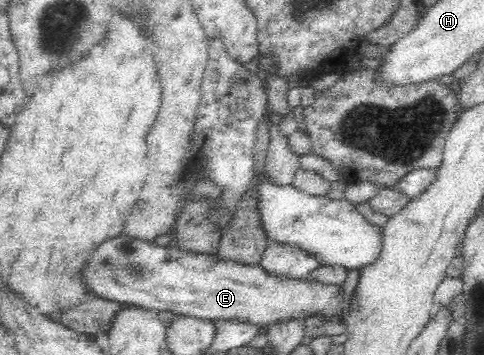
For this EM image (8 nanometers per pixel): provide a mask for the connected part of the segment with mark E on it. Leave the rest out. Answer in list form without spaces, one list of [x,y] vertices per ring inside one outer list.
[[[125,234],[118,235],[117,237],[108,239],[101,243],[99,247],[93,252],[92,260],[88,263],[88,266],[84,267],[84,277],[86,277],[86,282],[91,293],[96,296],[108,299],[109,301],[116,301],[123,304],[129,304],[131,306],[137,306],[143,310],[151,310],[157,313],[166,311],[175,314],[176,316],[187,316],[197,319],[212,321],[215,323],[217,321],[221,323],[229,323],[229,321],[237,320],[238,323],[249,323],[254,327],[259,327],[263,332],[267,327],[272,325],[279,325],[279,323],[289,323],[289,320],[294,320],[303,318],[303,321],[308,317],[315,316],[315,318],[321,318],[321,320],[339,320],[340,323],[347,325],[348,317],[350,313],[358,308],[358,303],[354,299],[354,294],[349,293],[346,295],[342,285],[333,285],[332,283],[323,283],[322,281],[317,281],[315,279],[308,279],[306,277],[279,277],[274,273],[269,273],[267,269],[263,269],[260,264],[249,264],[249,263],[237,263],[232,259],[221,259],[217,254],[207,254],[207,253],[193,253],[181,248],[173,248],[171,246],[161,246],[157,245],[155,241],[146,242],[140,239],[135,239],[129,237]]]

